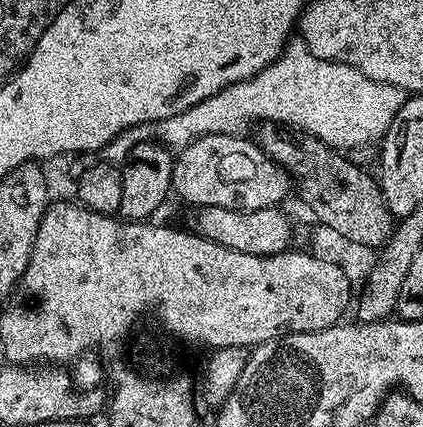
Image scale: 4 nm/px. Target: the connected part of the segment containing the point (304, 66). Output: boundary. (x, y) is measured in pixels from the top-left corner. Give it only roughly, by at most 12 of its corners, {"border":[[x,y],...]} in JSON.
{"border":[[293,40],[255,77],[113,139],[180,152],[249,122],[335,150],[385,137],[407,92]]}

